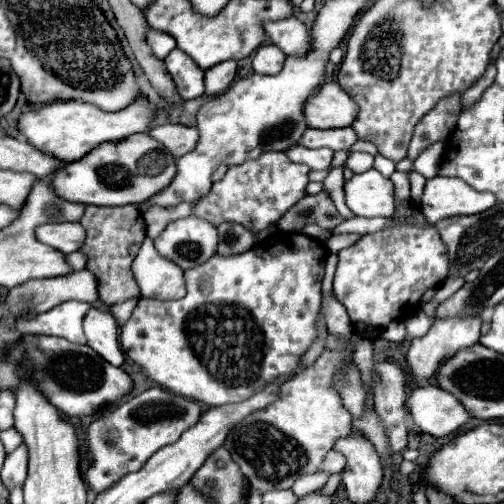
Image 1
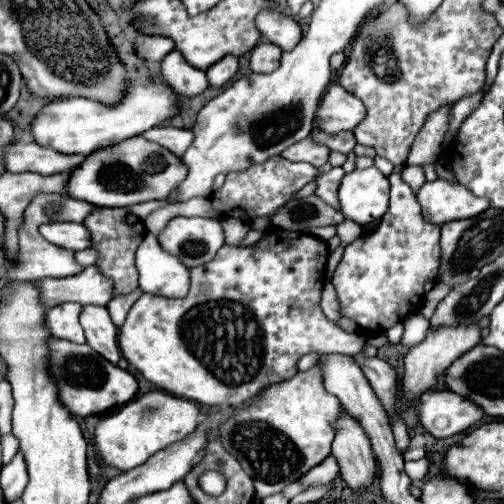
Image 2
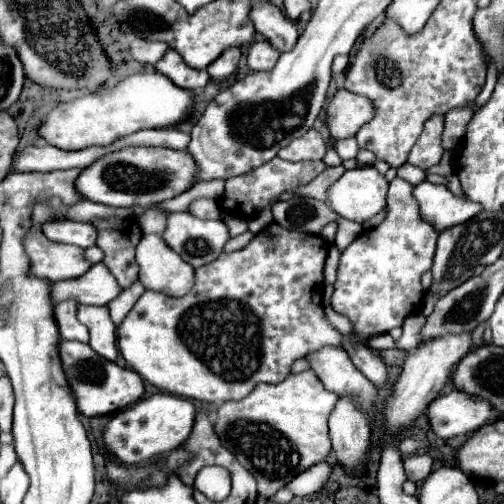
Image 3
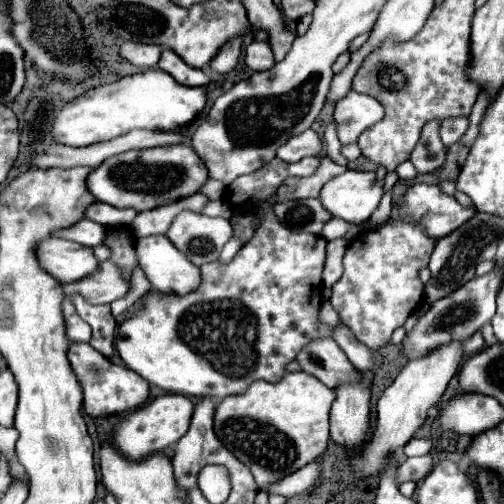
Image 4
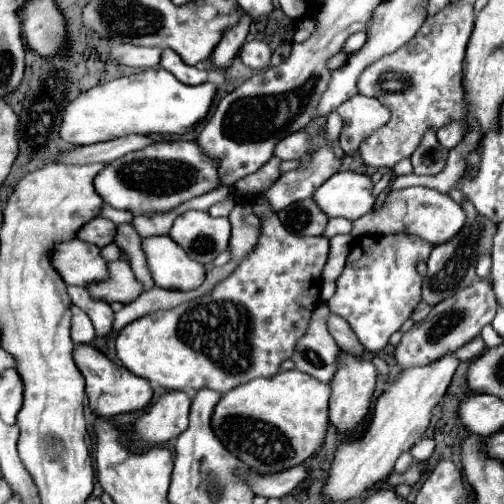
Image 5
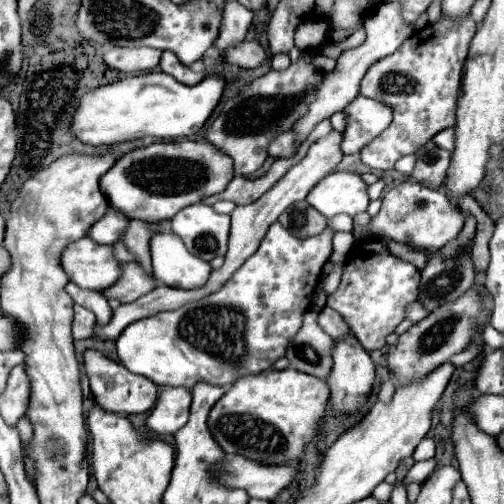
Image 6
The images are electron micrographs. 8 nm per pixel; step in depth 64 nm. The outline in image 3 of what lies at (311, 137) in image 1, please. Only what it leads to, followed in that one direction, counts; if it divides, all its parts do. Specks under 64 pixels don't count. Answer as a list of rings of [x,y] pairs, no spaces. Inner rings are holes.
[[[346,138],[346,140],[338,140],[336,144],[336,152],[342,160],[354,160],[358,154],[358,144],[356,138]]]

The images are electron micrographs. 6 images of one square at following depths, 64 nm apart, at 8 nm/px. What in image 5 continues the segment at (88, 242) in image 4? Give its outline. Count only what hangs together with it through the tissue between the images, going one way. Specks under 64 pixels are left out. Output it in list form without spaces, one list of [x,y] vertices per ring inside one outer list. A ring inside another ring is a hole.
[[[94,218],[94,220],[90,220],[90,222],[78,232],[78,238],[102,248],[102,246],[108,246],[110,242],[114,242],[116,228],[118,228],[118,226],[116,226],[112,220],[108,220],[108,218]]]

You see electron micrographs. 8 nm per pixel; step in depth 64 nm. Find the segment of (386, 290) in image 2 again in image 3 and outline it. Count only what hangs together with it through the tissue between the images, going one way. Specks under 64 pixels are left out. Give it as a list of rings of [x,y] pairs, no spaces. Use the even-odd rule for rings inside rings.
[[[398,176],[390,182],[388,190],[388,214],[386,220],[372,228],[364,230],[344,252],[338,266],[338,280],[334,282],[334,294],[332,294],[332,308],[346,316],[352,324],[352,334],[360,342],[368,342],[370,338],[376,338],[380,334],[390,332],[396,326],[402,326],[404,318],[410,314],[410,308],[416,308],[422,304],[424,288],[420,284],[420,276],[430,270],[432,258],[436,252],[436,238],[438,232],[426,224],[418,214],[418,204],[412,198],[412,186]]]

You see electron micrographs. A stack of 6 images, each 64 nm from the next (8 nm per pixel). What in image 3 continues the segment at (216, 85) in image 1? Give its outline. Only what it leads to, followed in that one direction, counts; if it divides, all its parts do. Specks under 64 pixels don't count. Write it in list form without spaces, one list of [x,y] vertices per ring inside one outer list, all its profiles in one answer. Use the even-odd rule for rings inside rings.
[[[226,48],[206,70],[210,78],[222,80],[222,78],[228,78],[236,70],[238,60],[240,60],[240,48]]]

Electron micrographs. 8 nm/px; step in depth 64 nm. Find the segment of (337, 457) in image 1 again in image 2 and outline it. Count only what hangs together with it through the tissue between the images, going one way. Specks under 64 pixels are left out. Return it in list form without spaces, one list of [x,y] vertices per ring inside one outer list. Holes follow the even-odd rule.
[[[328,456],[324,462],[320,462],[316,468],[312,468],[310,472],[306,472],[298,482],[304,486],[304,488],[316,488],[316,486],[324,486],[328,482],[334,480],[334,476],[338,474],[338,464],[336,464],[336,458],[334,456]]]

